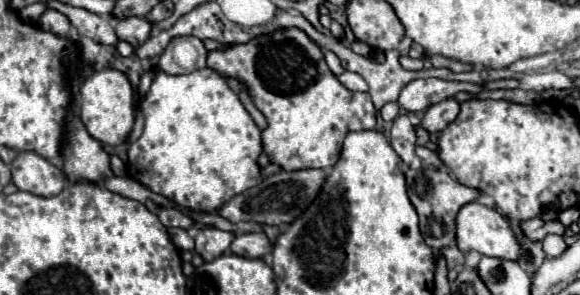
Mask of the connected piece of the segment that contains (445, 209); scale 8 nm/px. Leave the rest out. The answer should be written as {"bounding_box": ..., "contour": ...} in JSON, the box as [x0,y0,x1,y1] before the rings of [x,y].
{"bounding_box":[405,169,481,251],"contour":[[[409,169],[405,173],[405,177],[407,177],[409,199],[419,213],[419,225],[421,225],[425,243],[437,251],[451,245],[455,241],[455,217],[457,217],[459,209],[463,205],[475,201],[481,195],[481,191],[461,185],[443,169]]]}

